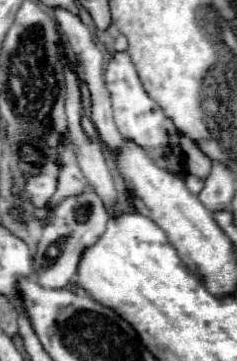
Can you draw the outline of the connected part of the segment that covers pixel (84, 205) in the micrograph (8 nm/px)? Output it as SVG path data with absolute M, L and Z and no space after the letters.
M88 188L86 192L78 196L68 196L66 200L62 200L62 204L58 204L54 210L52 222L42 232L42 238L40 238L42 244L38 242L38 248L34 254L32 278L42 288L66 288L76 274L82 250L92 246L102 236L102 232L106 230L108 218L110 218L110 212L106 212L102 198L92 188Z

